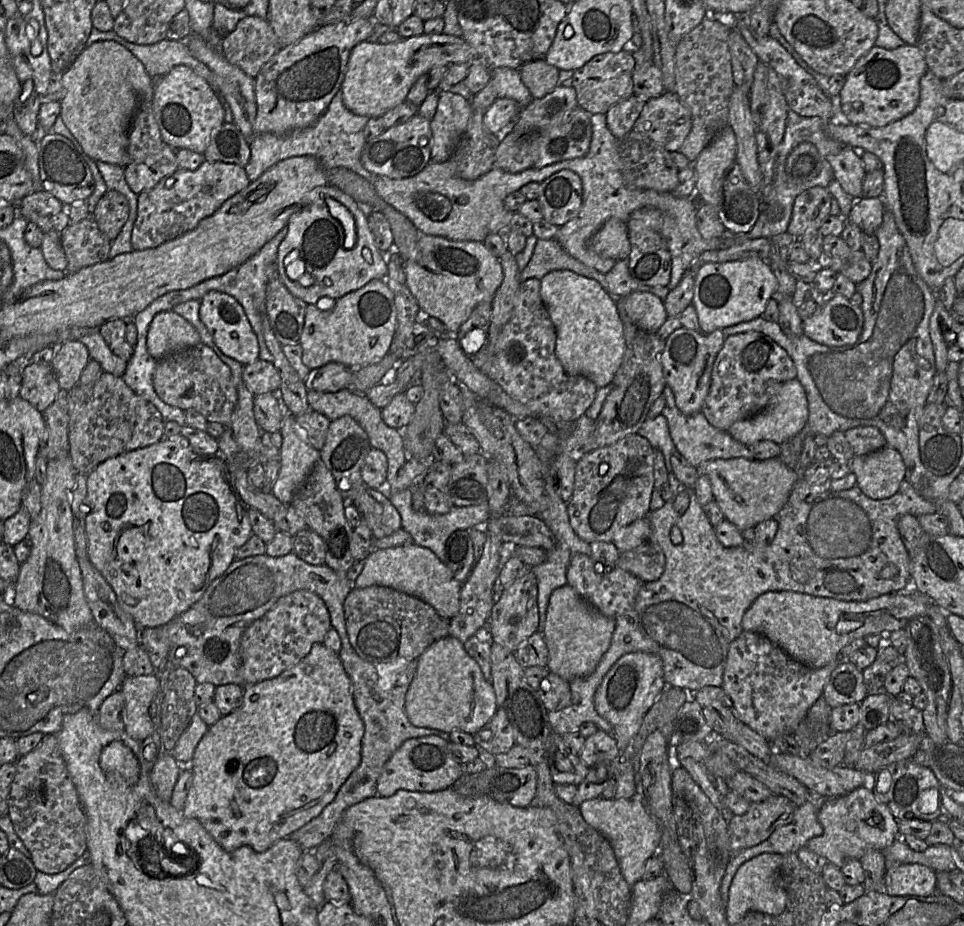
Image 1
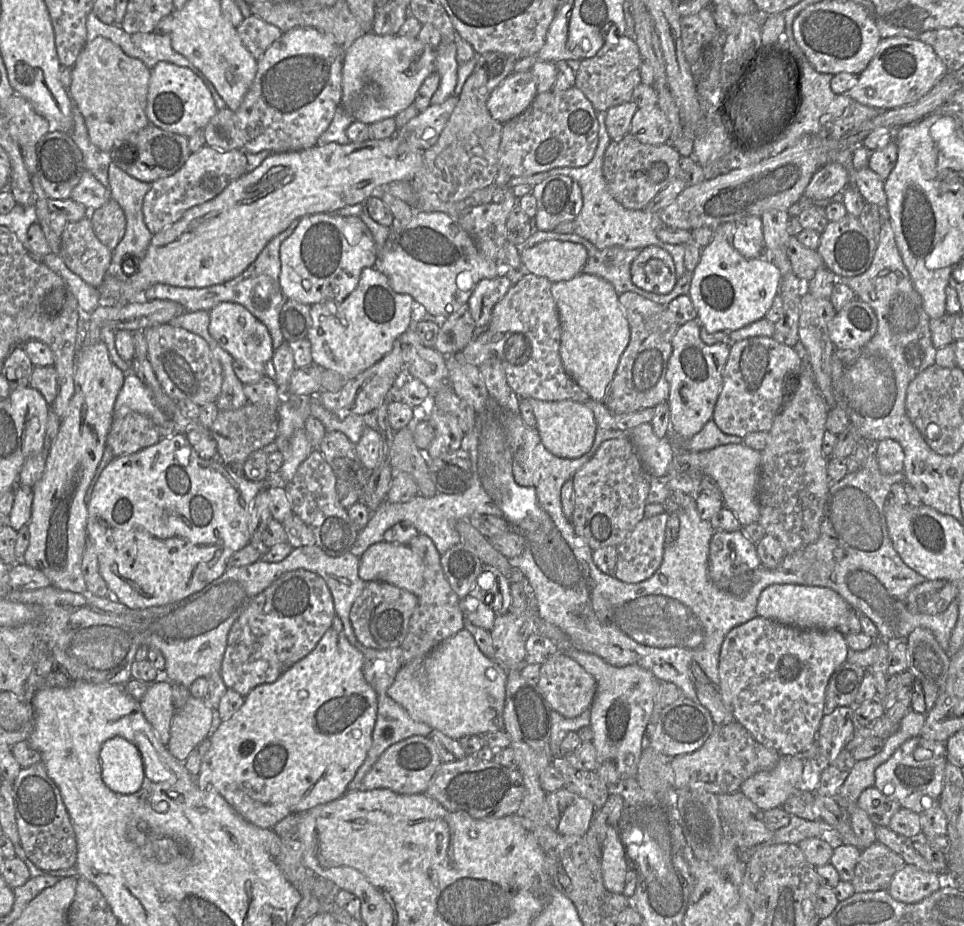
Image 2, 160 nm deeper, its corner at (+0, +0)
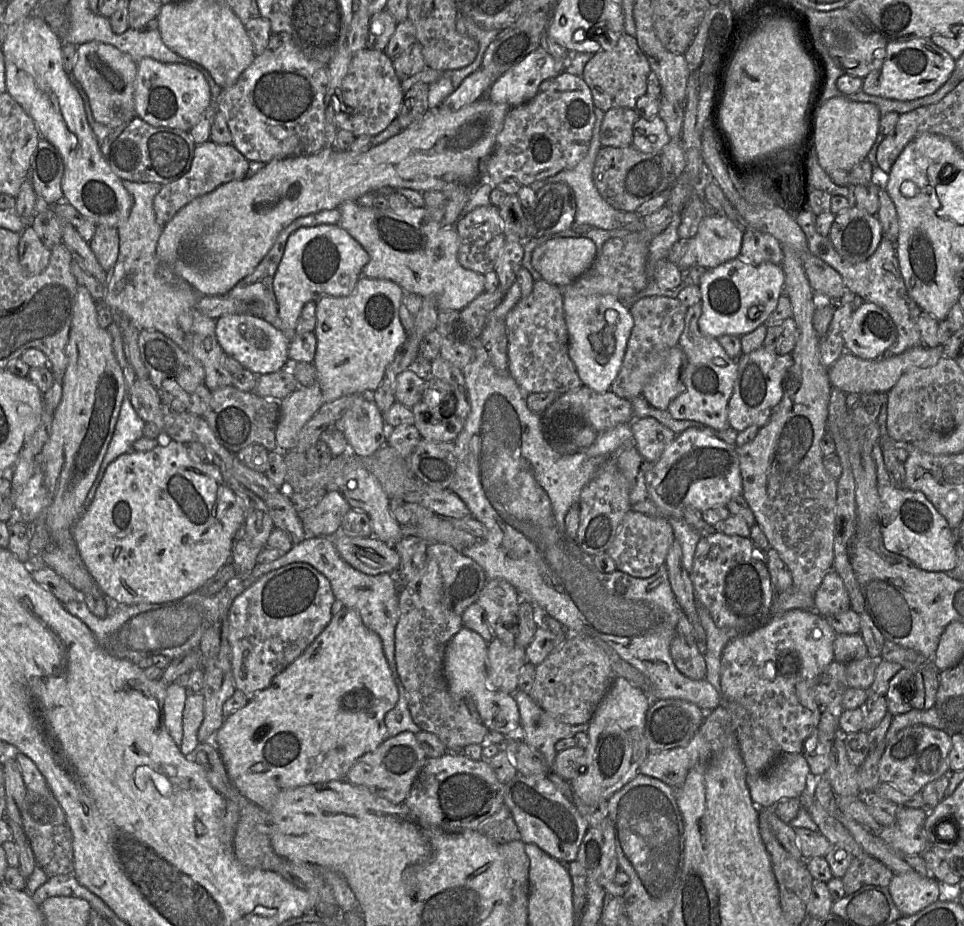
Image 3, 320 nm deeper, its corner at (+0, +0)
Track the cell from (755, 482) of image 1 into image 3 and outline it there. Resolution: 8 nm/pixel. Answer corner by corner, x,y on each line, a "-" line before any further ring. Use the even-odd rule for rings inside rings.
700,302
687,309
684,329
678,340
678,346
687,357
683,391
670,402
667,411
676,420
690,420
714,431
722,431
730,427
727,407
737,377
738,365
737,360
727,355
717,339
701,334
698,328
701,311

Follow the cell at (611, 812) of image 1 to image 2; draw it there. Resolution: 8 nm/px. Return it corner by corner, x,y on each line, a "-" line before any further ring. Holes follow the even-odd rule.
610,827
602,844
602,877
607,890
622,893
626,885
629,859
619,829

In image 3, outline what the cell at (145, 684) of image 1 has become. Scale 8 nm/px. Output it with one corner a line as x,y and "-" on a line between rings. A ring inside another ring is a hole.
177,682
167,686
164,701
164,723
174,742
180,746
183,739
183,712
190,691

